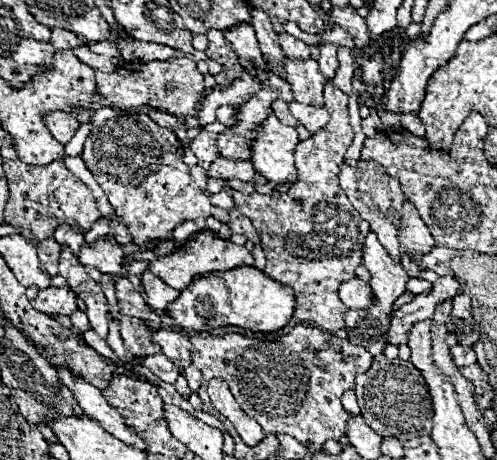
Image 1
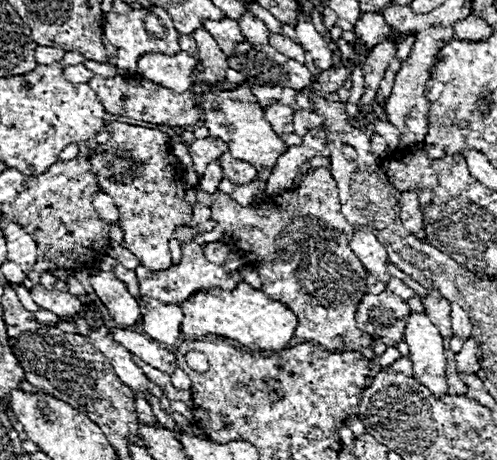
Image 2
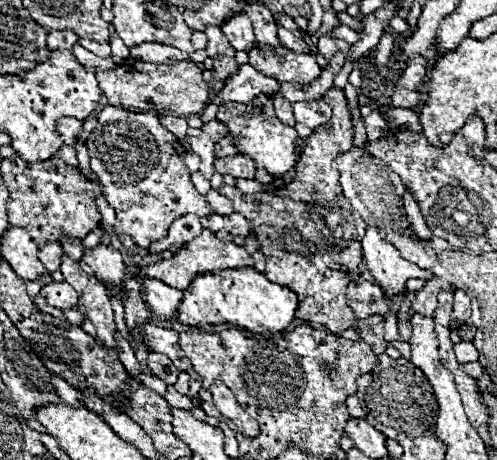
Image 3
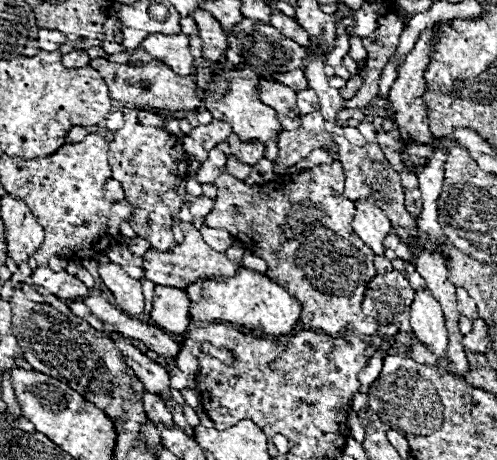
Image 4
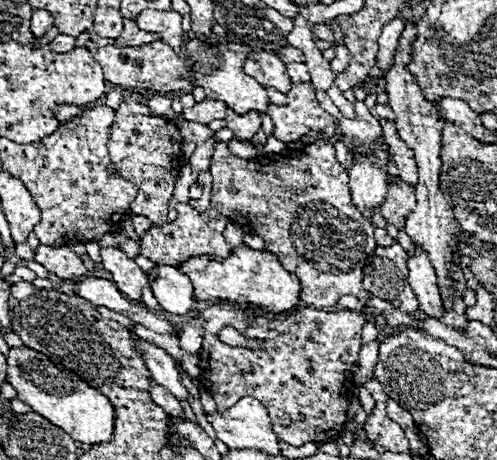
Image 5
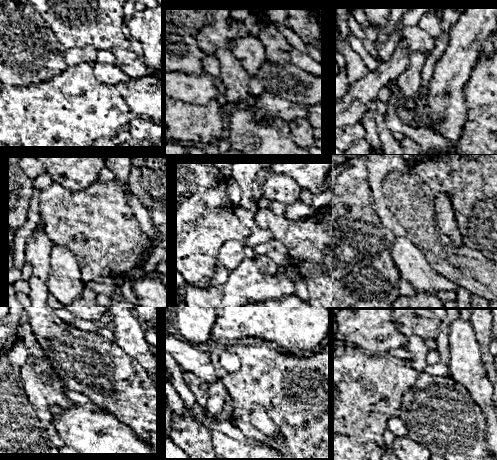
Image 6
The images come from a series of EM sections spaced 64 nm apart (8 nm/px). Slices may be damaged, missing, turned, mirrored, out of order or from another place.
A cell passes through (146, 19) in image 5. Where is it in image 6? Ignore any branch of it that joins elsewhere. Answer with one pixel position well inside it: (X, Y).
(197, 90)

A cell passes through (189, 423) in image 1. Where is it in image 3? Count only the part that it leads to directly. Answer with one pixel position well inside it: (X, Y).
(208, 441)

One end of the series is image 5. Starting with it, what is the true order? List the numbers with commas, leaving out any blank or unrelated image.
5, 4, 2, 6, 3, 1

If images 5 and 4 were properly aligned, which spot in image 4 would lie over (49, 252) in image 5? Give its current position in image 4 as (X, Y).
(51, 269)

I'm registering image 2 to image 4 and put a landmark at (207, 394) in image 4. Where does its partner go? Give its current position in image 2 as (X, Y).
(203, 409)

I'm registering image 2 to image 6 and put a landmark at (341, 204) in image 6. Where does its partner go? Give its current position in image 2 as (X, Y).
(305, 201)

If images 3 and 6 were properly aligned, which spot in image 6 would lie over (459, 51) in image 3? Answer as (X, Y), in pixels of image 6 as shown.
(490, 71)

